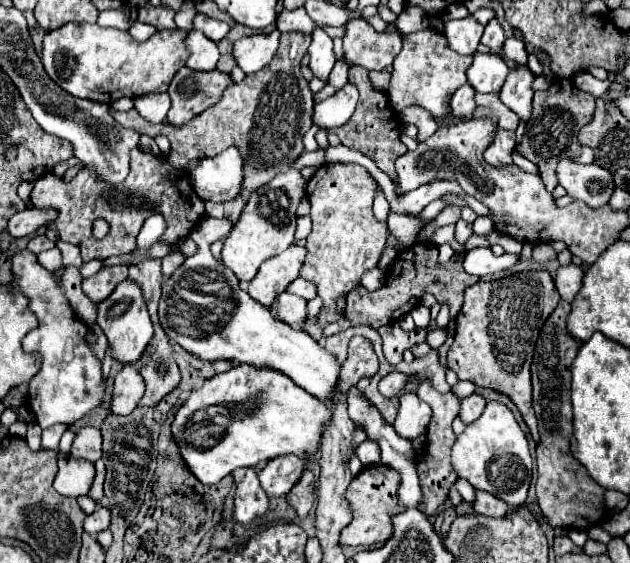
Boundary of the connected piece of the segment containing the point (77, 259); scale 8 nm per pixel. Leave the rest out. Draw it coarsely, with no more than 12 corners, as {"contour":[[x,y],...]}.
{"contour":[[59,240],[56,246],[62,253],[64,267],[80,268],[83,260],[79,249],[70,243]]}

